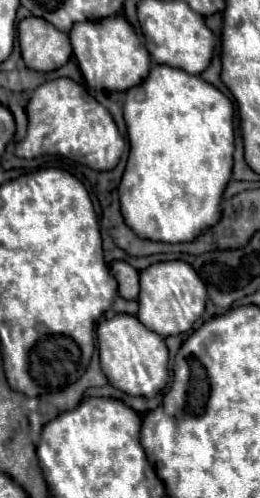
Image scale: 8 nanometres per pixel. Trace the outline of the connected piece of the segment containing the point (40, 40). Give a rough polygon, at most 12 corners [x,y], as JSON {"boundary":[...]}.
{"boundary":[[38,17],[18,23],[26,67],[42,73],[72,55],[68,33]]}

